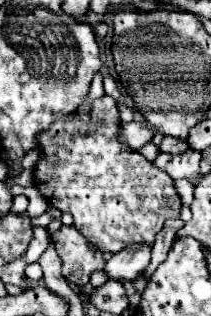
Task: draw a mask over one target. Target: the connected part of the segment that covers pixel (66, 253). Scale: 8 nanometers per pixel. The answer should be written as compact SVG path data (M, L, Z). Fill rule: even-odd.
M63 225L59 231L51 233L51 241L63 261L63 277L67 281L83 287L89 283L95 269L103 269L105 259L101 257L101 251L95 251L73 225Z

